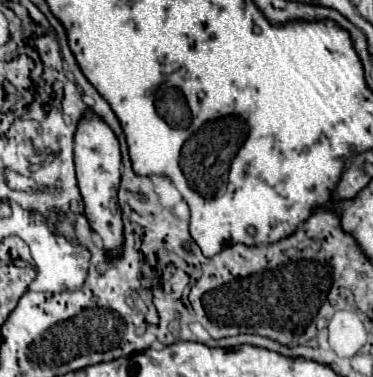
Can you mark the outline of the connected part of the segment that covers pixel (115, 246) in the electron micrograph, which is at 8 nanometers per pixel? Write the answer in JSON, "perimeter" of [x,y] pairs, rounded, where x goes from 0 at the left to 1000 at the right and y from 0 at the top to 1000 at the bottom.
{"perimeter":[[[239,300],[206,332],[201,443],[206,443],[206,480],[212,480],[212,507],[223,517],[233,581],[244,586],[255,618],[271,623],[287,671],[314,682],[324,671],[324,645],[330,645],[324,554],[314,538],[314,496],[324,480],[324,395],[303,342],[260,300]]]}

